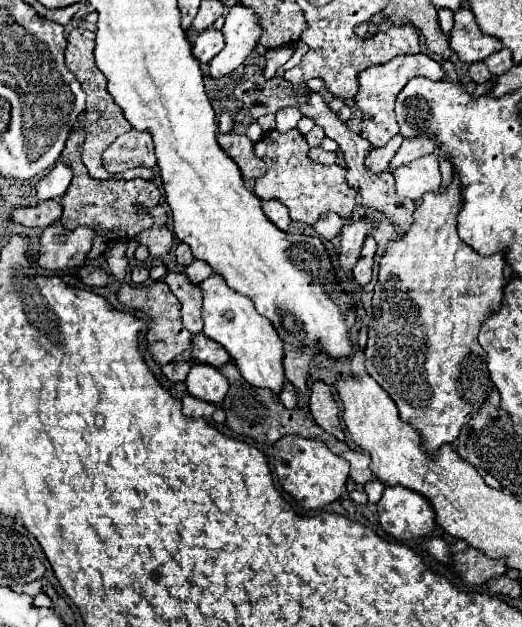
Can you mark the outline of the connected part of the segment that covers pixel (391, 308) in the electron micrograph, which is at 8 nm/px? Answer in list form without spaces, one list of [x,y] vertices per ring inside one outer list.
[[[456,177],[444,195],[424,195],[414,213],[410,231],[390,243],[388,251],[380,257],[378,283],[372,297],[372,321],[368,325],[368,345],[364,351],[368,375],[372,375],[394,399],[400,419],[418,429],[422,451],[428,455],[434,455],[442,445],[452,443],[494,389],[484,349],[478,343],[478,333],[482,321],[500,309],[502,289],[506,285],[506,261],[502,253],[480,257],[472,247],[460,241],[456,231],[460,203],[462,197]]]

